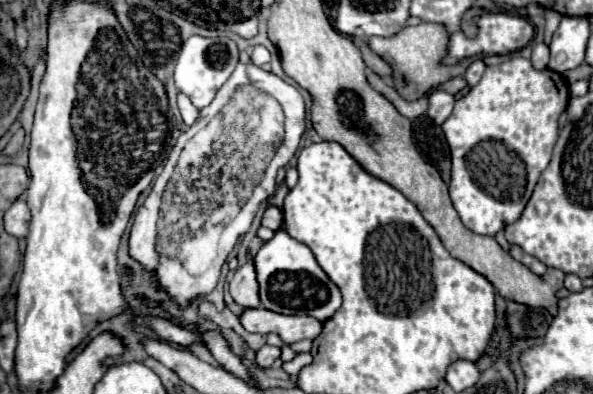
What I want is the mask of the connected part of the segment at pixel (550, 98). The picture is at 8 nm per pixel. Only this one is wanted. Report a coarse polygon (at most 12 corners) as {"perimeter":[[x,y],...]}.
{"perimeter":[[512,57],[442,129],[462,223],[514,223],[552,157],[568,83]]}

